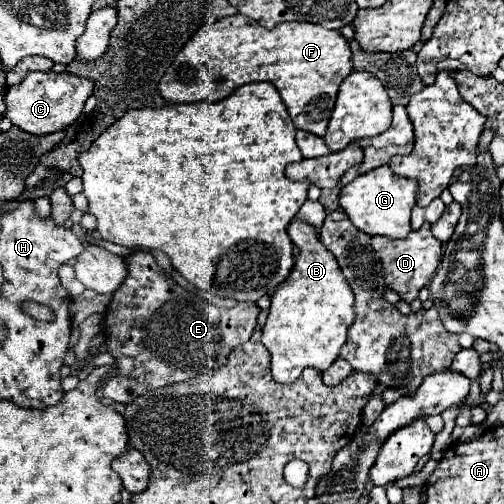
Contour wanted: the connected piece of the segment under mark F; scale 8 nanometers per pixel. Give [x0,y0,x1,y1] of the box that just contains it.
[158,15,352,137]

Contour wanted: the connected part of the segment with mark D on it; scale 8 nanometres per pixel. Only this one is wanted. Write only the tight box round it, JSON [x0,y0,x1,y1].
[372,225,442,303]

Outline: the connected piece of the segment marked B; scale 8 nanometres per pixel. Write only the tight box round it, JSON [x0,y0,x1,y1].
[262,219,354,383]

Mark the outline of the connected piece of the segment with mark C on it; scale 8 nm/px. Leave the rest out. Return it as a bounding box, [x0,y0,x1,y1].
[6,71,94,135]

